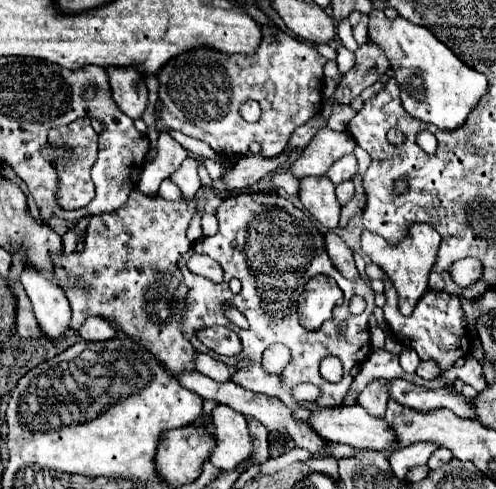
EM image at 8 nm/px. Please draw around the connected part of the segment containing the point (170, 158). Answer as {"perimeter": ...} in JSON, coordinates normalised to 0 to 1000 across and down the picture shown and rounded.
{"perimeter":[[[335,268],[323,272],[319,280],[319,317],[306,333],[294,333],[286,354],[282,354],[282,370],[278,370],[278,387],[290,399],[310,403],[319,395],[323,374],[343,362],[363,333],[375,325],[375,305],[351,288],[351,280]]]}

